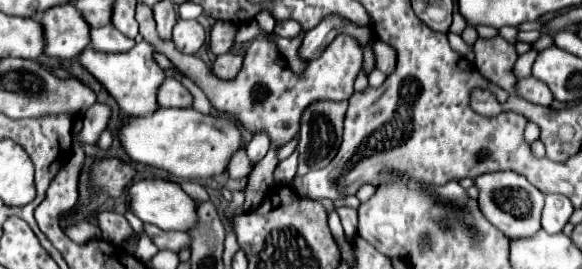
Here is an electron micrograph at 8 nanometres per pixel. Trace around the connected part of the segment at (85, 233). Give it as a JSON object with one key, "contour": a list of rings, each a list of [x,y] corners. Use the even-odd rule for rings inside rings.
{"contour":[[[83,220],[83,222],[75,224],[75,226],[69,226],[67,228],[67,236],[73,238],[77,244],[87,244],[89,240],[99,240],[101,238],[101,230],[99,230],[99,226]]]}

